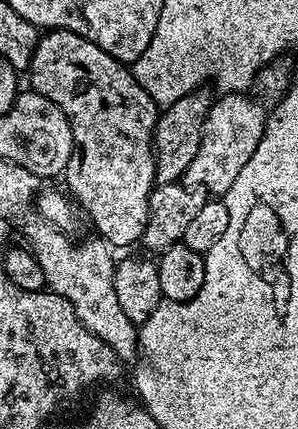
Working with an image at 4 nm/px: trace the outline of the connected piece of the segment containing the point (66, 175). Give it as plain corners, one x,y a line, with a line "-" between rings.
49,30
41,37
40,43
36,45
36,51
32,57
31,74
31,89
42,96
46,96
46,100
58,104
58,108
62,108
62,112
68,117
70,132
72,133
72,155
62,175
62,181
68,185
66,187
67,193
71,195
75,205
81,211
84,209
88,213
88,218
92,221
93,228
97,230
93,231
103,241
107,242
109,247
117,248
116,246
132,245
135,247
139,243
141,236
144,235
144,229
148,223
148,201
152,195
152,188
156,185
156,154
152,151
152,133
156,127
156,119
158,117
156,102
141,88
131,69
125,63
119,62
114,56
110,56
102,48
98,48
98,44
94,44
89,38
83,38
82,35
75,34
69,30

